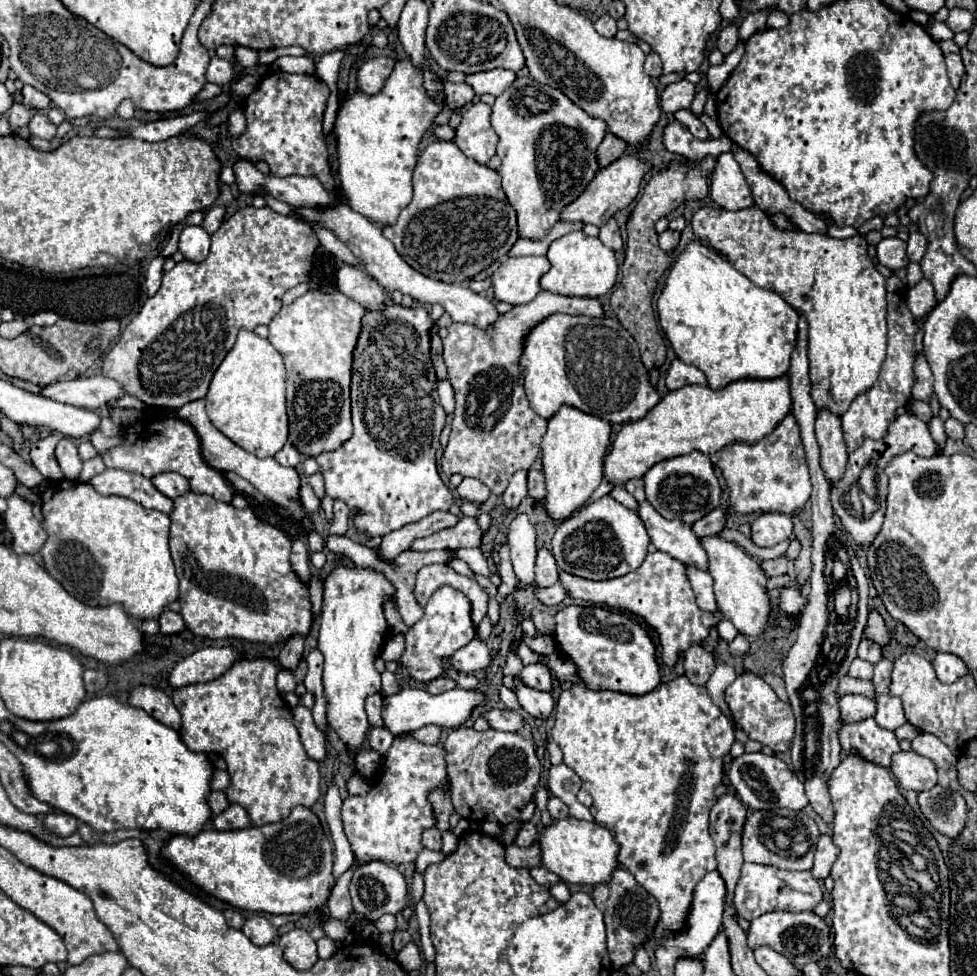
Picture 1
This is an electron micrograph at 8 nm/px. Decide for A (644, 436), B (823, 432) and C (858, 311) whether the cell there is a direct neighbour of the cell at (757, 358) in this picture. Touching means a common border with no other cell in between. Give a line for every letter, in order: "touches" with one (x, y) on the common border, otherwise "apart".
A: touches (744, 379)
B: apart
C: touches (746, 275)

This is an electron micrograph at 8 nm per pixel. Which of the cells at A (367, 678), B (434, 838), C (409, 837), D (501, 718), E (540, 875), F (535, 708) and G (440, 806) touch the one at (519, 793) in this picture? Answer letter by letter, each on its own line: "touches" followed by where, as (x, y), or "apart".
A: apart
B: apart
C: touches (447, 767)
D: touches (503, 731)
E: apart
F: apart
G: touches (451, 801)

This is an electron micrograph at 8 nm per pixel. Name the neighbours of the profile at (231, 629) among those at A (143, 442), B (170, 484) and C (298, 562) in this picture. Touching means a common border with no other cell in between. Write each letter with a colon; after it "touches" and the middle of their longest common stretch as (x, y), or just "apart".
A: touches (211, 497)
B: touches (181, 494)
C: touches (293, 567)

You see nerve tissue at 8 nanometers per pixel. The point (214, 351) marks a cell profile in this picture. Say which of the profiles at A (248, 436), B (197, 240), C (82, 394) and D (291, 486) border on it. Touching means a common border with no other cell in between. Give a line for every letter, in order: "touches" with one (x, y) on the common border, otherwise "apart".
A: touches (225, 356)
B: touches (207, 254)
C: touches (114, 379)
D: touches (190, 401)

